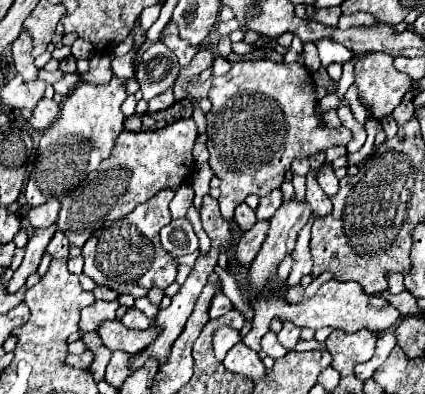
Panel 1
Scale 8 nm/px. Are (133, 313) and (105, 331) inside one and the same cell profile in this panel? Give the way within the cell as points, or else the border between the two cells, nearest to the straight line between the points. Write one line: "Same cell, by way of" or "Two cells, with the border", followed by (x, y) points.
Two cells, with the border (120, 321), (122, 322), (122, 324), (124, 324), (126, 328), (129, 328), (130, 330), (142, 331), (148, 329), (151, 325), (153, 325)

